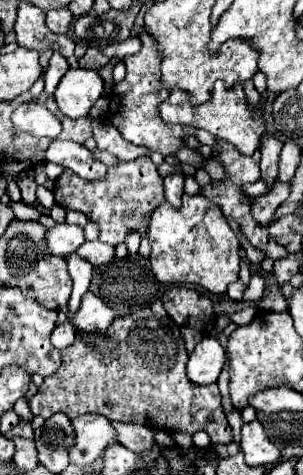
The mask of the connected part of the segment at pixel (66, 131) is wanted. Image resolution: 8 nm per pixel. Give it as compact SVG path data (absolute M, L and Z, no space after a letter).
M53 109L53 113L61 119L63 123L63 133L61 133L61 139L73 139L77 143L85 143L87 139L93 137L91 133L91 119L89 117L83 117L83 119L67 119L65 115L61 115L57 109Z

